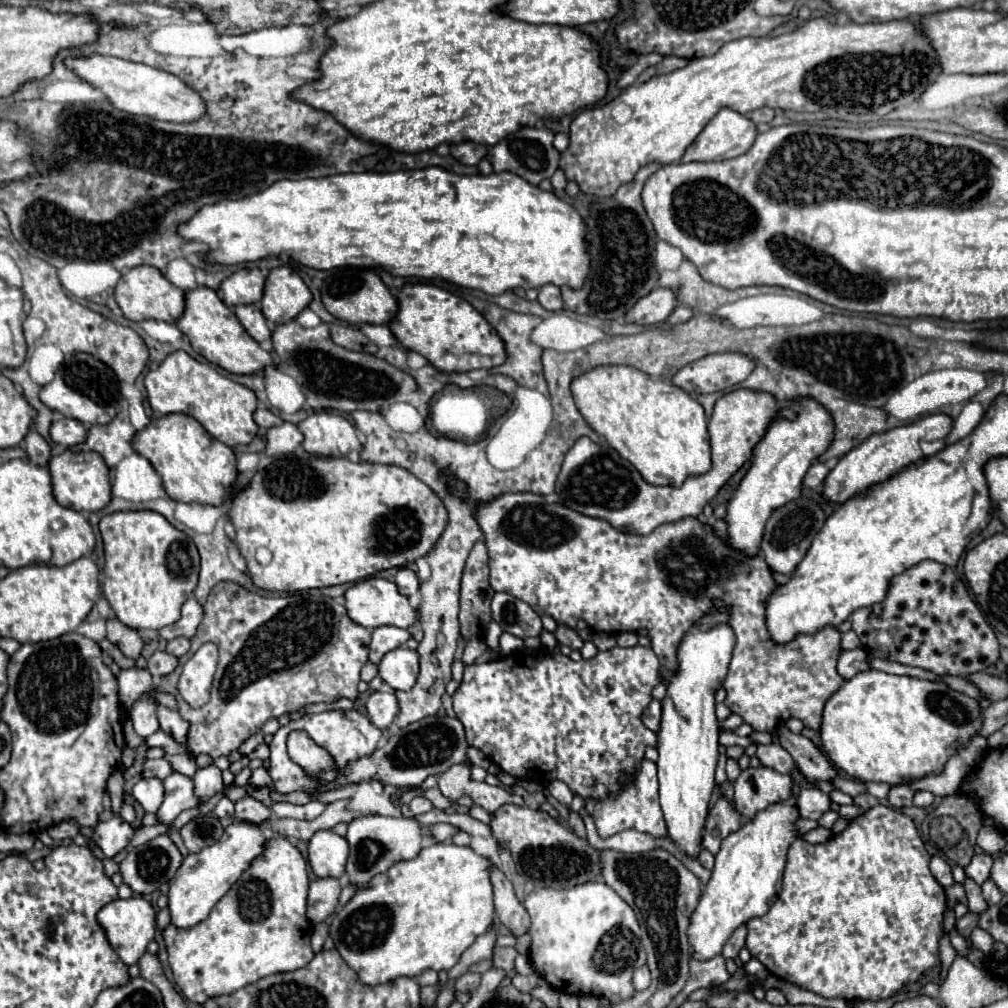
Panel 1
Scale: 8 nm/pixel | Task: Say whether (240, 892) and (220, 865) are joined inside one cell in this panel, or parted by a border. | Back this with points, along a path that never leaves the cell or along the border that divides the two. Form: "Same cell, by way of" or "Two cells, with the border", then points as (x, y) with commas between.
Two cells, with the border (196, 924), (208, 918), (212, 908), (217, 905), (218, 900), (224, 897), (224, 894), (248, 870), (251, 863), (263, 854), (269, 839)

